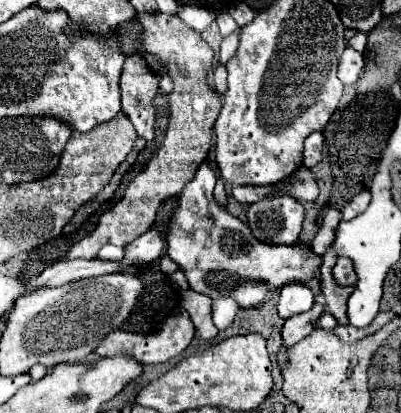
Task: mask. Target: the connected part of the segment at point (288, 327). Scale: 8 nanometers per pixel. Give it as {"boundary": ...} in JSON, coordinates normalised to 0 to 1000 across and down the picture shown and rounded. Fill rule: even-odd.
{"boundary":[[[786,734],[771,753],[746,758],[746,763],[711,777],[711,787],[701,797],[701,826],[706,831],[701,831],[701,845],[691,855],[691,879],[696,879],[701,898],[716,893],[716,850],[721,850],[721,840],[746,831],[751,821],[761,821],[761,811],[771,811],[781,801],[786,777],[800,758],[805,758],[805,738]]]}

